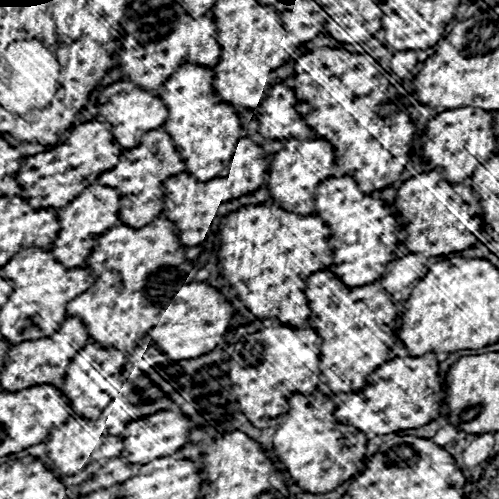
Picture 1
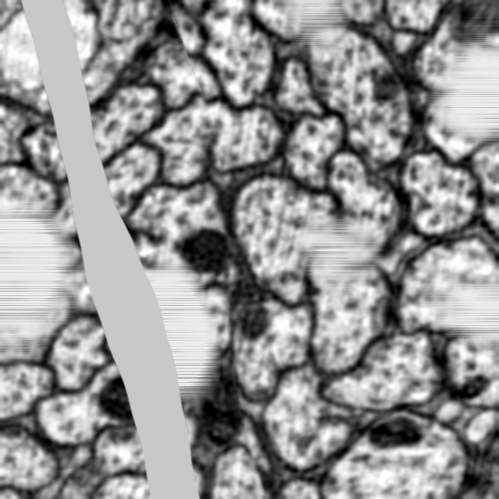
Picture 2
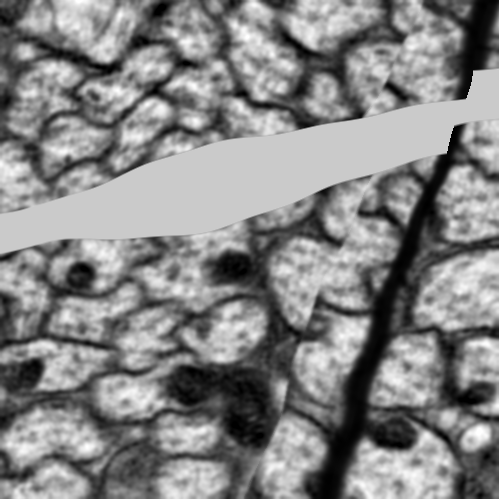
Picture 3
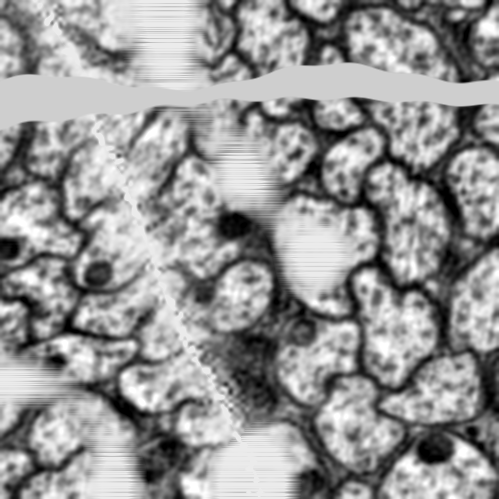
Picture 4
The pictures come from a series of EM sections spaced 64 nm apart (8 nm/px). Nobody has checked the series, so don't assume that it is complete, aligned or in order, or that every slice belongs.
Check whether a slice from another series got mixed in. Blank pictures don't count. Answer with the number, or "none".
none

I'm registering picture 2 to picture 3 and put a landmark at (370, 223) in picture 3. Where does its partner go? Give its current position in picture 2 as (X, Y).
(319, 204)

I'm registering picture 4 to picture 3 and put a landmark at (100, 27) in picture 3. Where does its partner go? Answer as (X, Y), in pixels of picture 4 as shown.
(103, 10)

